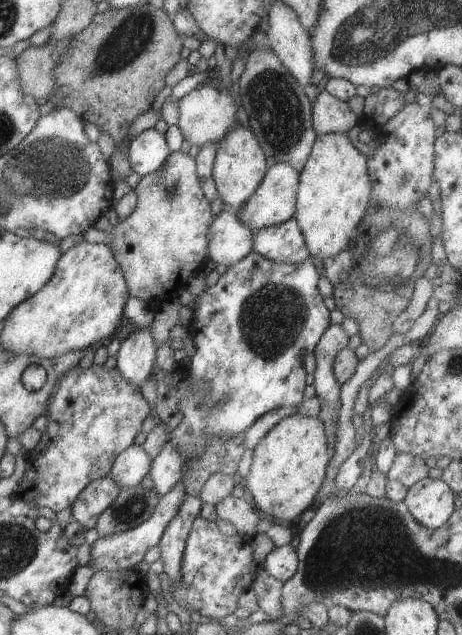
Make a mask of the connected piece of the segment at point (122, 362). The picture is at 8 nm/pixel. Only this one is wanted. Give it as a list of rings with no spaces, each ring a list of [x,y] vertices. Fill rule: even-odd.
[[[142,327],[120,341],[114,366],[130,384],[139,388],[151,375],[155,356],[152,331],[150,327]]]

